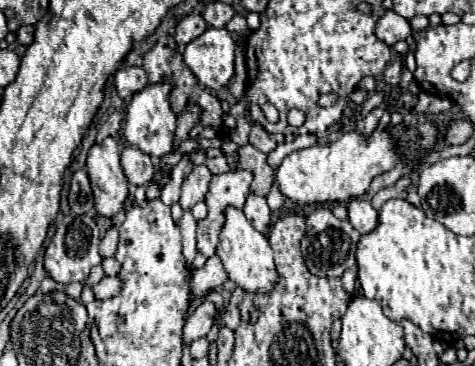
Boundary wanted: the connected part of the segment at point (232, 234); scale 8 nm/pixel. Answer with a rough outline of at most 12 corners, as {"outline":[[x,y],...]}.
{"outline":[[225,208],[217,256],[249,292],[277,280],[267,236]]}

